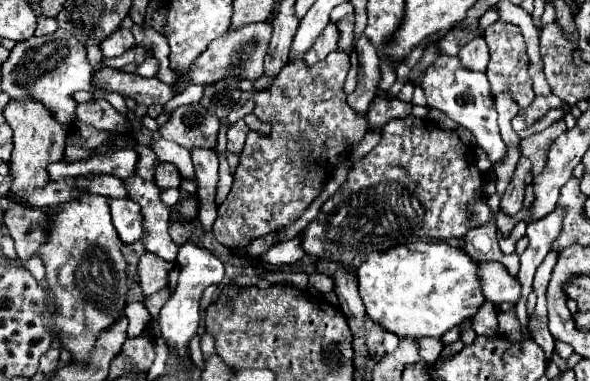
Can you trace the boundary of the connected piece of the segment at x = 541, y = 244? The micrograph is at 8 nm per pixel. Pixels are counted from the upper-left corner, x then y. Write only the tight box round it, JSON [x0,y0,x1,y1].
[516,207,564,327]

